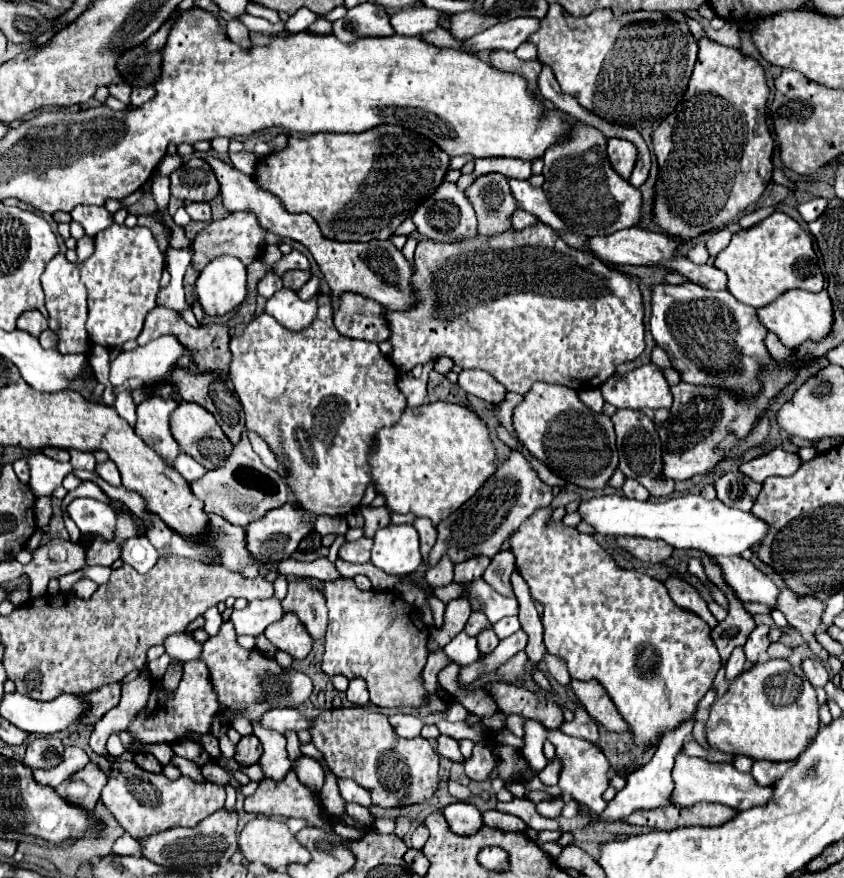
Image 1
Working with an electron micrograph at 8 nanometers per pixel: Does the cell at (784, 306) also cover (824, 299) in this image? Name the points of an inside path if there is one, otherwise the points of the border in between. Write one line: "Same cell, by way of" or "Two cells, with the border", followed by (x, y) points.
Same cell, by way of (804, 301)

